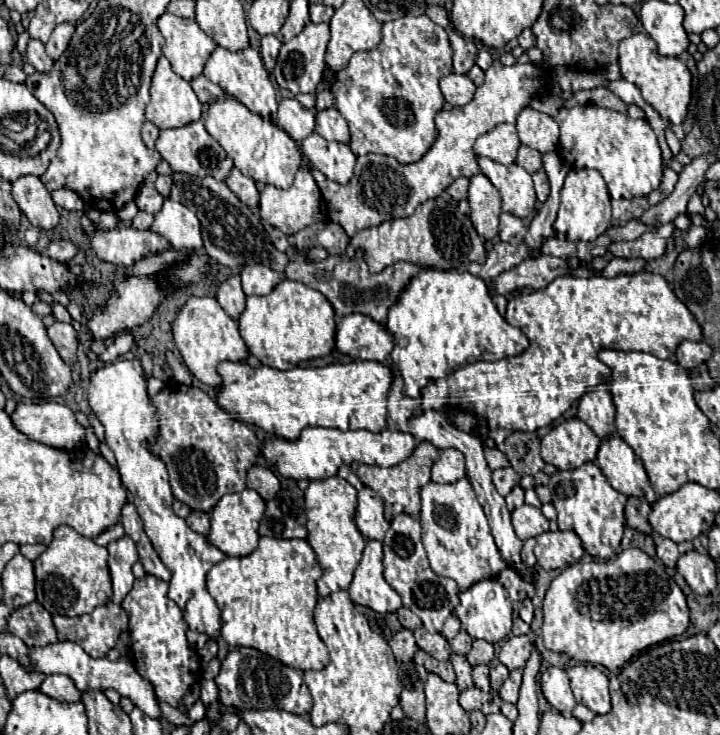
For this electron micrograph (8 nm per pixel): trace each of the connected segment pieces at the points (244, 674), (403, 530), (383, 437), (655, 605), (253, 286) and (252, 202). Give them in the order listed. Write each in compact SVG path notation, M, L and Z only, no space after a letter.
M234 648L224 658L218 676L214 678L220 702L230 710L268 710L278 708L292 714L308 714L312 708L312 696L302 680L302 672L288 668L286 664L274 660L256 648Z
M398 514L384 536L384 578L400 594L406 608L410 608L428 632L440 632L446 618L454 612L458 600L458 584L450 578L436 576L428 564L422 546L420 522L408 514Z
M304 428L300 438L290 442L290 440L280 440L280 438L274 438L274 440L264 440L262 442L262 456L274 466L274 470L280 474L280 476L286 476L286 478L304 478L304 480L322 480L322 478L330 478L330 476L336 476L338 468L344 466L344 464L350 464L352 460L354 462L360 462L360 464L374 464L374 466L396 466L400 462L404 462L412 452L414 448L418 446L416 438L408 432L400 432L400 430L382 430L382 432L368 432L368 430L348 430L348 432L342 432L342 430L336 430L336 428Z
M628 548L620 552L616 560L608 562L597 559L583 562L581 559L562 570L552 580L542 602L542 640L544 646L552 652L564 652L578 662L590 662L600 664L608 670L618 670L629 662L636 652L684 634L690 624L688 616L690 614L686 598L676 586L676 582L666 574L664 566L640 548Z
M252 264L252 266L246 266L242 270L242 288L244 288L244 292L248 296L250 294L264 296L264 294L272 292L272 288L278 282L280 282L280 274L274 272L272 268L268 268L268 266Z
M234 168L226 180L226 184L230 186L230 190L250 208L256 208L260 202L260 194L256 188L256 182L248 176L244 176L238 168Z

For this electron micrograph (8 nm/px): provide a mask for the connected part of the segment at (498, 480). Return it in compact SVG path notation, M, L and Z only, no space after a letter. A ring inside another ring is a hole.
M508 466L508 468L500 468L500 470L494 470L492 472L492 480L494 480L494 486L496 486L496 490L502 494L502 496L506 496L514 486L516 486L516 482L518 482L518 474Z

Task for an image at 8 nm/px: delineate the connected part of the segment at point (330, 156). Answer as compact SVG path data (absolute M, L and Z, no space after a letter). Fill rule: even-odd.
M314 132L302 142L302 150L308 156L310 164L320 170L328 180L348 184L348 180L352 178L356 156L352 154L348 144L328 142Z

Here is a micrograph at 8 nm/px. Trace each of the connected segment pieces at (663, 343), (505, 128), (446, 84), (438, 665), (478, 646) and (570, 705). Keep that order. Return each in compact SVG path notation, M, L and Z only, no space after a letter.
M638 272L632 276L620 274L616 278L562 276L542 290L536 290L526 296L516 296L514 300L510 300L504 318L528 336L530 348L524 350L520 356L504 358L498 362L468 364L450 374L450 378L436 380L428 388L424 388L418 412L424 412L424 408L440 412L444 410L446 404L452 404L462 406L468 412L476 414L478 418L488 420L492 428L500 426L522 432L538 430L558 420L572 406L572 402L584 396L584 392L588 392L596 384L606 384L610 380L608 366L598 359L598 352L602 348L640 350L650 352L664 360L676 354L676 348L682 340L702 340L702 328L696 322L694 314L676 298L668 282L652 272L650 274Z
M498 124L494 130L480 136L474 144L476 156L486 156L500 164L512 164L520 148L520 138L514 124Z
M448 74L440 80L440 90L448 104L464 106L472 100L476 86L466 74Z
M418 652L418 656L416 656L416 662L418 664L422 664L428 672L432 672L432 674L438 674L442 680L446 680L446 682L454 682L456 680L456 676L454 676L454 668L452 668L452 664L446 660L446 662L440 662L440 660L434 660L430 654L426 654L426 652Z
M474 640L472 650L468 652L466 658L468 658L468 662L472 666L476 666L476 664L490 664L492 658L494 658L494 646L490 642L486 642L486 640Z
M548 668L546 672L542 672L540 686L542 686L544 698L554 710L562 712L564 716L572 714L576 700L570 690L570 680L562 668Z

